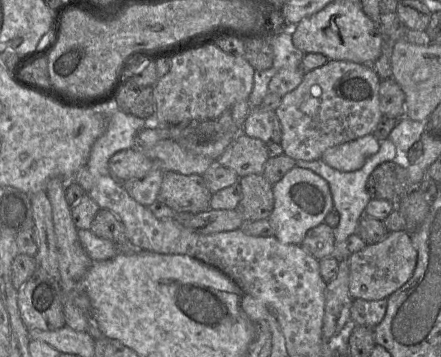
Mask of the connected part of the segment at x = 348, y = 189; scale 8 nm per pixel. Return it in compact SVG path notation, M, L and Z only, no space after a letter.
M386 138L384 141L380 142L379 150L376 154L369 157L363 167L357 171L352 172L341 172L338 171L329 165L327 165L322 160L314 160L314 161L302 161L298 160L295 162L295 166L303 169L308 169L320 177L322 177L329 185L330 192L333 199L334 210L339 213L339 224L335 227L334 230L334 252L331 255L332 257L337 258L339 261L348 257L348 251L346 249L346 240L347 238L357 233L357 227L359 224L359 220L364 215L365 208L368 202L371 200L367 190L366 183L369 175L373 172L373 170L380 165L381 163L387 161L399 160L401 158L401 154L397 152L395 145Z

